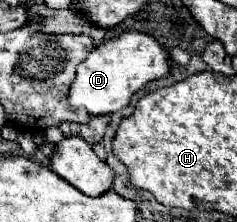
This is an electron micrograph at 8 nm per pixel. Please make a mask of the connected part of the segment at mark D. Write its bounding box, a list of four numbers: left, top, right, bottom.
[69,30,171,116]

